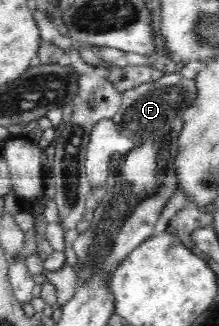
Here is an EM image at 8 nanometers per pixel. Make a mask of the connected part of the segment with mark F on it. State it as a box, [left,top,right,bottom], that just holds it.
[72,71,195,288]

